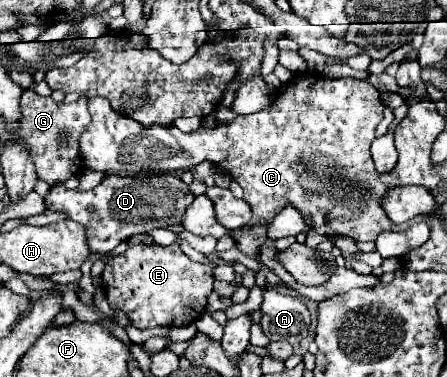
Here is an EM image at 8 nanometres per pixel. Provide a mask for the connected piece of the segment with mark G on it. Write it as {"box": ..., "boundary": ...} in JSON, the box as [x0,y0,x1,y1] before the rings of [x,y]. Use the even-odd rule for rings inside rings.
{"box":[16,90,90,186],"boundary":[[[24,90],[20,98],[20,110],[22,110],[22,118],[20,118],[20,126],[16,128],[16,134],[24,138],[24,144],[32,154],[40,180],[54,186],[80,174],[84,166],[78,152],[78,138],[80,138],[80,130],[84,130],[84,126],[88,126],[90,122],[90,114],[86,110],[86,98],[80,98],[74,104],[66,104],[66,102],[56,104],[50,96],[38,96],[34,90]],[[64,132],[70,134],[68,148],[60,148],[56,144]]]}

